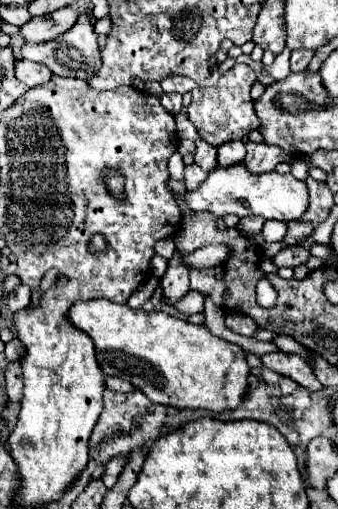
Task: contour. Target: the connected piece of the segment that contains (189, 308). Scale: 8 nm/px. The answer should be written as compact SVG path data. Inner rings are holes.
M189 291L185 297L181 297L181 301L175 301L175 303L169 303L165 297L161 297L161 303L173 305L183 315L193 315L203 311L203 295L199 291Z

